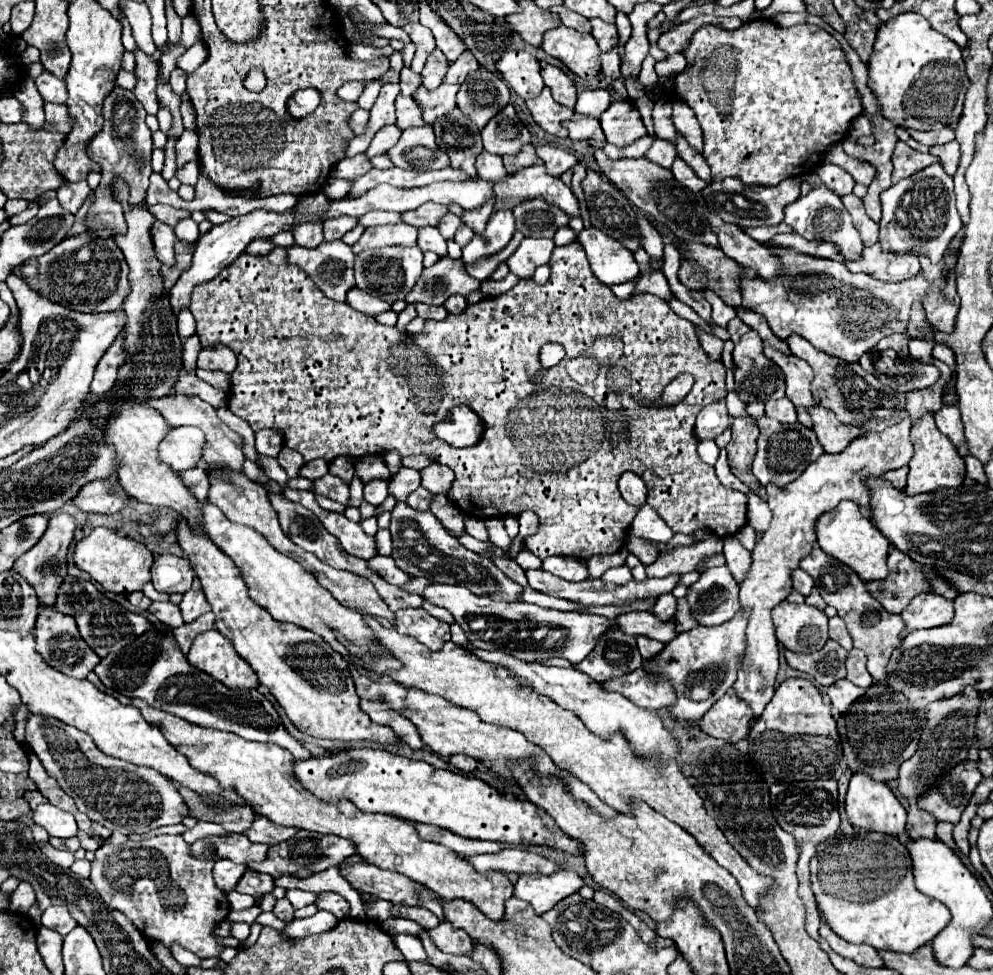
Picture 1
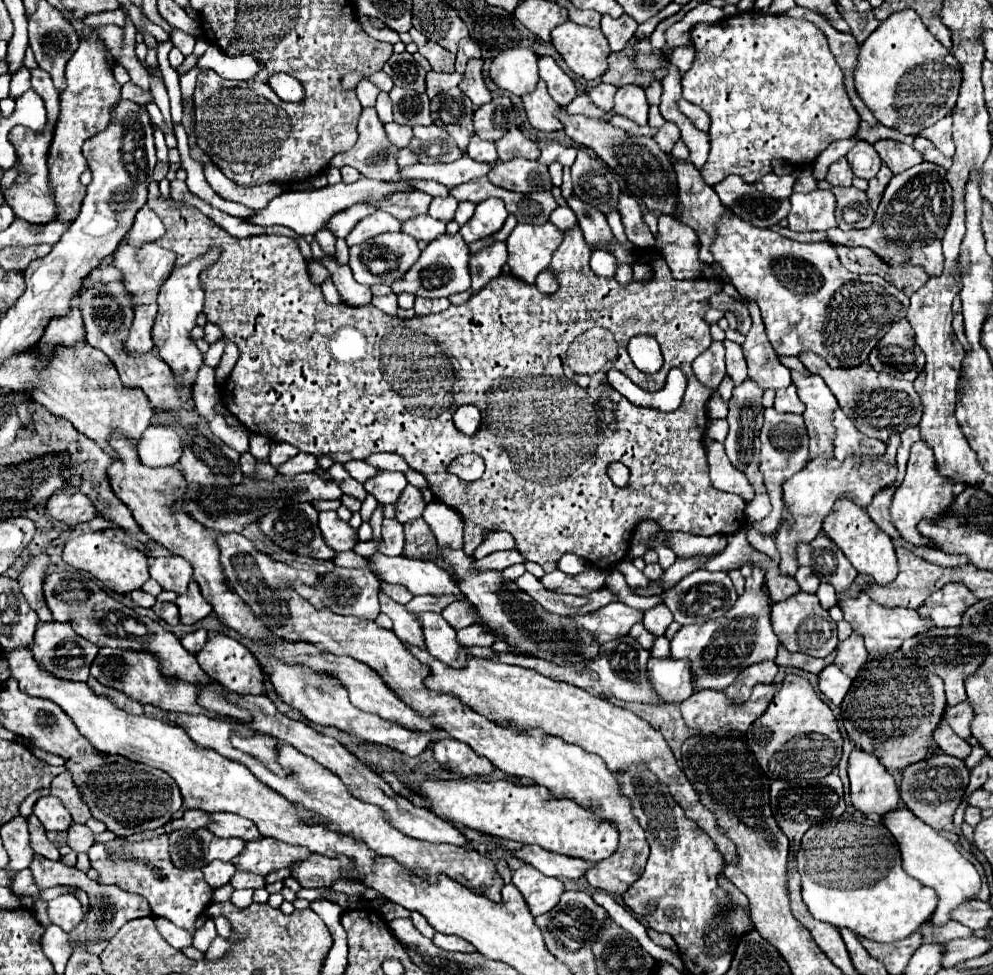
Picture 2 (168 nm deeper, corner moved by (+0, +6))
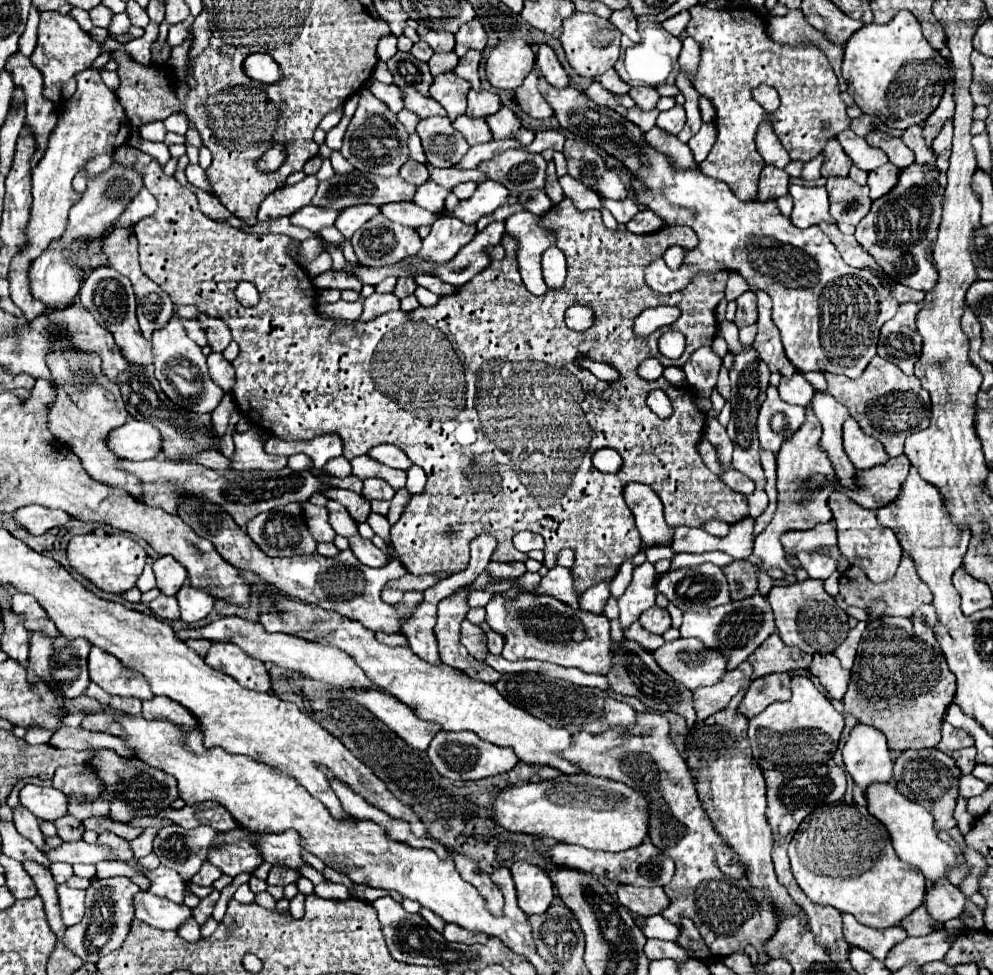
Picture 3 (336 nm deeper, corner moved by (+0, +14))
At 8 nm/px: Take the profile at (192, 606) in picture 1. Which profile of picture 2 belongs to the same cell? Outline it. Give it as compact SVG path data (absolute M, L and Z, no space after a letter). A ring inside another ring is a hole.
M195 580L189 584L189 590L185 594L177 596L175 604L177 604L179 612L181 612L181 622L183 624L195 624L197 620L207 618L213 612L211 604L205 602L205 598L201 596L199 584Z

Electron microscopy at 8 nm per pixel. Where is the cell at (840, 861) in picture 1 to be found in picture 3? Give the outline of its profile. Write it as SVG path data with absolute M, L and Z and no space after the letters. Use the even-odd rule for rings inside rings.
M837 802L813 810L789 842L789 860L797 884L813 902L853 914L871 928L897 926L925 900L925 876L899 860L885 826L865 806Z

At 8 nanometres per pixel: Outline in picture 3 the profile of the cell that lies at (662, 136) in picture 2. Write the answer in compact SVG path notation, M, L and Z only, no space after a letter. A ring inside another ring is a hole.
M677 104L675 108L671 108L671 110L667 110L667 112L661 112L661 114L657 116L657 126L659 126L661 130L677 136L679 130L685 126L685 110L683 110L683 106Z

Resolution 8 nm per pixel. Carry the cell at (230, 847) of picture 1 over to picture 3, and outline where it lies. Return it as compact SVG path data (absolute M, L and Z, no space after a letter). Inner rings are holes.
M165 826L157 832L153 840L153 852L159 856L161 864L177 870L181 878L191 880L193 874L207 860L207 850L213 844L215 832L211 826L197 828L181 828L181 826Z

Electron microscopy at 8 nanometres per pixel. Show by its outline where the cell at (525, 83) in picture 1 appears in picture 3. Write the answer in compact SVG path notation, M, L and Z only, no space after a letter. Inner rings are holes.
M503 40L499 42L485 64L487 80L499 90L517 90L525 76L533 70L535 54L525 40Z

